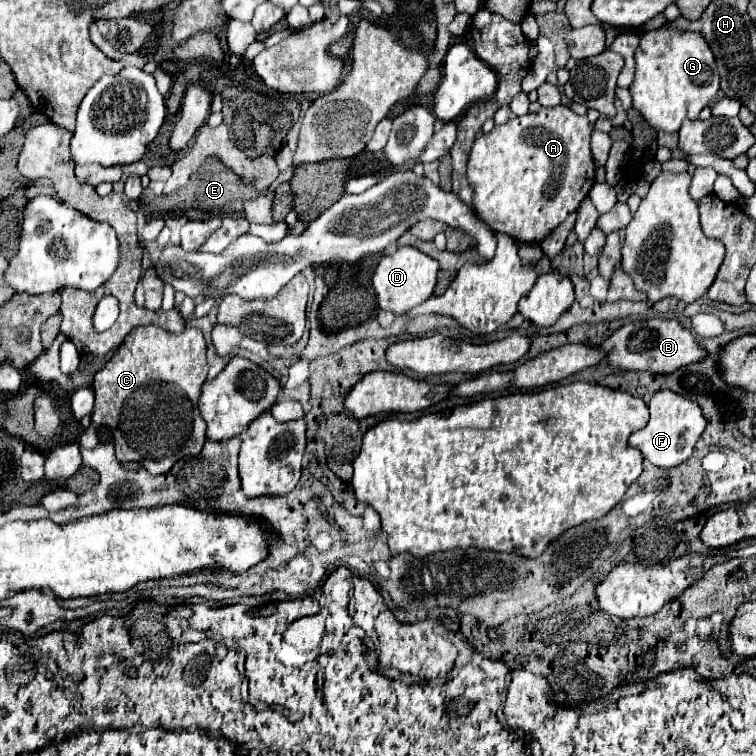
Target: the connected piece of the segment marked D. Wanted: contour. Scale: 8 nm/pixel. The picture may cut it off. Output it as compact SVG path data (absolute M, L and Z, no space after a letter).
M399 247L395 253L387 253L373 273L373 287L377 293L379 307L383 311L401 315L421 305L433 295L437 283L437 271L439 271L439 263L415 247Z

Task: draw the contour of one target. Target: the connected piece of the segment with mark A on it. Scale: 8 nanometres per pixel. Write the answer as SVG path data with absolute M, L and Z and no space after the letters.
M555 105L543 107L539 113L515 117L513 121L495 127L489 135L477 137L469 155L467 175L475 191L473 209L479 219L493 231L507 233L511 239L539 243L579 207L595 183L595 163L589 145L591 133L593 125L587 117L575 115L567 105Z

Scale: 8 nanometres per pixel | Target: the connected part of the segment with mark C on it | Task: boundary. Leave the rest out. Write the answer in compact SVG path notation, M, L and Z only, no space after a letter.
M155 325L139 327L127 335L117 353L95 373L95 407L91 425L107 425L113 431L115 453L121 463L137 461L153 475L161 475L167 473L181 457L201 453L205 445L205 421L199 415L197 401L209 371L205 351L207 345L199 327L187 327L181 333L169 333Z

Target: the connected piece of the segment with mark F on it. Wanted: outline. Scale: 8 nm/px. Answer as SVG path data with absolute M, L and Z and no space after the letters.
M663 389L651 397L649 409L651 409L649 423L629 437L629 445L637 447L647 461L651 461L653 465L657 465L661 469L671 469L671 467L681 465L683 461L687 461L691 457L695 443L705 429L705 417L703 417L699 405L683 395Z

